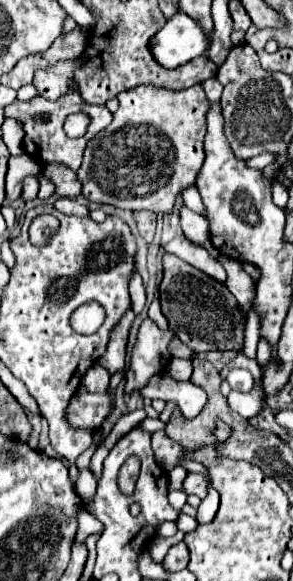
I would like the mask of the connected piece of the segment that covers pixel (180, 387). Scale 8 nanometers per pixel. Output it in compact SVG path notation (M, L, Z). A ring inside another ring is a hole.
M159 373L151 377L147 387L141 389L141 395L149 399L177 403L183 417L187 419L197 417L207 405L207 393L201 387L193 385L191 381L175 381L167 373Z

